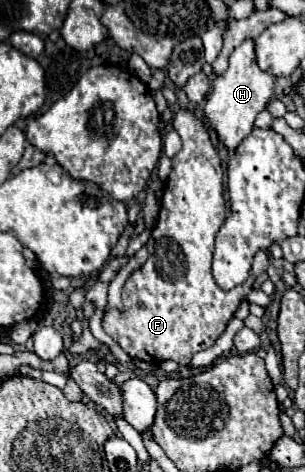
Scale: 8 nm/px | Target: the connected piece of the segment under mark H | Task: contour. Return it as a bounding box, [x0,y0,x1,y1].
[203,40,275,152]

